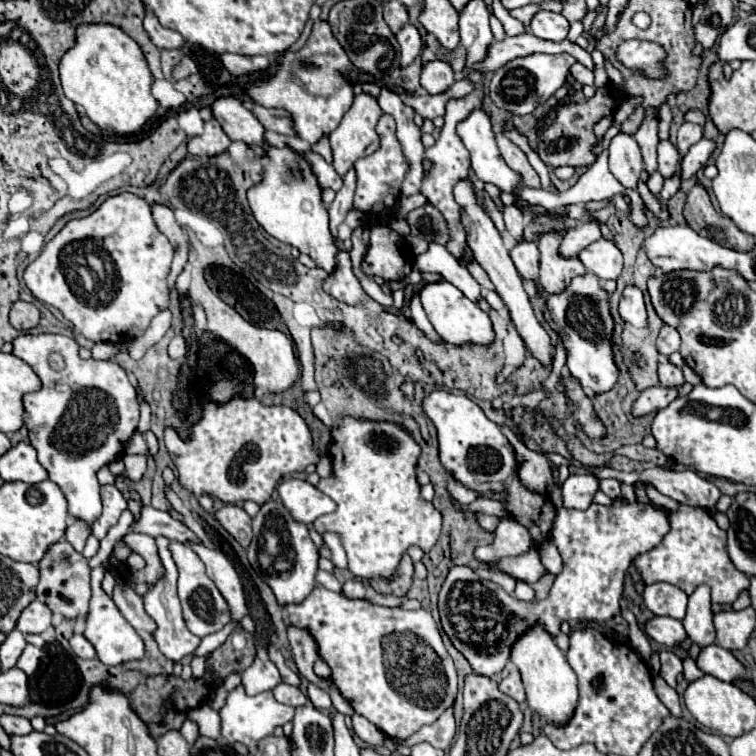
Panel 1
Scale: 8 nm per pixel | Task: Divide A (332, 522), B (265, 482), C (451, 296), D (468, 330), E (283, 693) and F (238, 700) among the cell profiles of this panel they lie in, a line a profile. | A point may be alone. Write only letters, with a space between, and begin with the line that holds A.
A
B
C D
E
F

